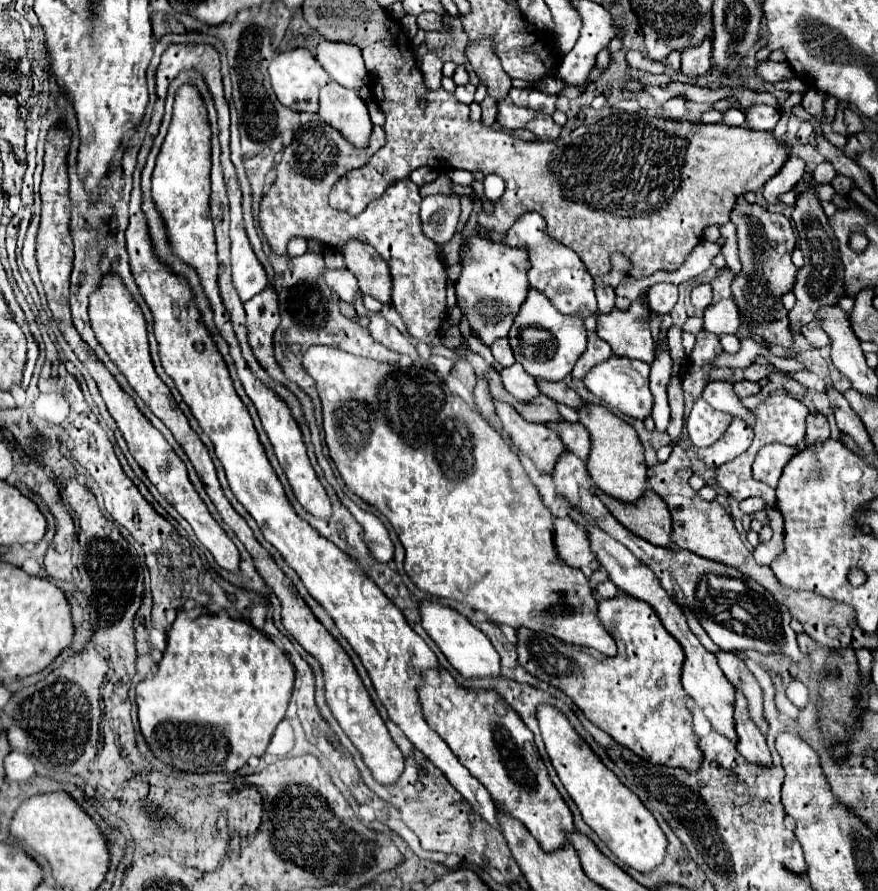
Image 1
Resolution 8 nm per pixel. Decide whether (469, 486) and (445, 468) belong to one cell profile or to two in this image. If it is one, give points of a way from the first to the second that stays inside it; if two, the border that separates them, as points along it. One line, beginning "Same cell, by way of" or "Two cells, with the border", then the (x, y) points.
Same cell, by way of (457, 481)

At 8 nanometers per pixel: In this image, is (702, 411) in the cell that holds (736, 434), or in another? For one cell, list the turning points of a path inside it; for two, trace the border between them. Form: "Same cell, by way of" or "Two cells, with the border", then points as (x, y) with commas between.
Two cells, with the border (694, 449), (711, 447), (711, 445), (721, 439), (725, 431), (730, 427), (734, 416)

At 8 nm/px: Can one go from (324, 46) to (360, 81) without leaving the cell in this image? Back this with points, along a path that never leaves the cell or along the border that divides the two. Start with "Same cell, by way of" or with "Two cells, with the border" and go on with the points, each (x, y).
Same cell, by way of (348, 72)

